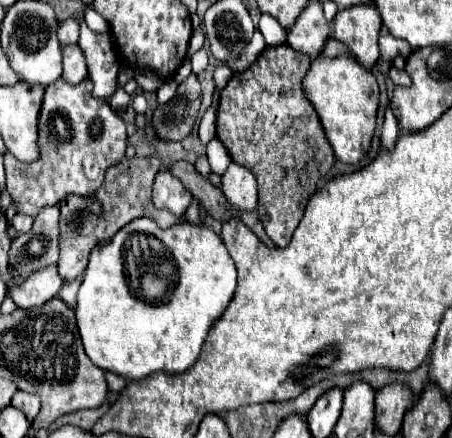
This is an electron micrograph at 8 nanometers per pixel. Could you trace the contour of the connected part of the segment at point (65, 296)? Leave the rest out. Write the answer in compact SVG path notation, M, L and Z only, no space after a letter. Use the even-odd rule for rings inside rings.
M82 278L66 282L66 284L62 286L60 294L58 294L58 296L60 296L60 300L64 300L70 308L74 308L74 304L76 304L76 292L78 292L78 288L80 288L80 282L82 282Z

